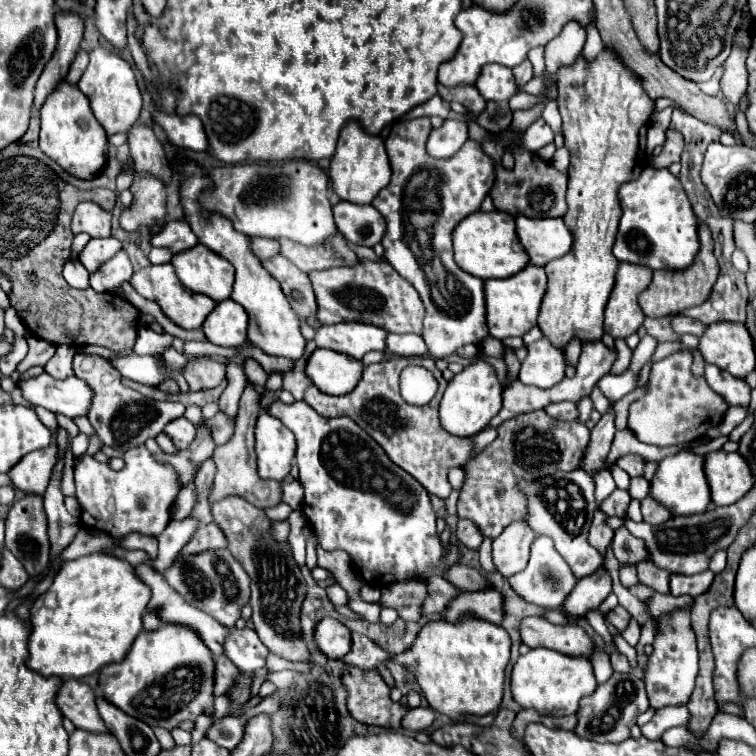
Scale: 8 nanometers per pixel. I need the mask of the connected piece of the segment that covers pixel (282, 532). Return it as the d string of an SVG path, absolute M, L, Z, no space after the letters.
M284 520L284 522L272 522L272 536L280 542L286 542L288 540L288 534L290 534L290 524Z

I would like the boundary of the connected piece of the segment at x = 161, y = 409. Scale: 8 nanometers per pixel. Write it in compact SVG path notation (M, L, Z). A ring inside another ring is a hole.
M76 352L74 360L72 360L72 368L74 368L74 376L88 382L90 388L94 390L94 402L88 412L88 420L106 446L126 452L128 448L144 444L146 438L162 432L164 424L168 424L168 420L176 420L176 416L184 416L186 406L182 402L152 400L132 388L122 386L120 372L116 372L116 368L112 368L112 364L108 364L106 358Z

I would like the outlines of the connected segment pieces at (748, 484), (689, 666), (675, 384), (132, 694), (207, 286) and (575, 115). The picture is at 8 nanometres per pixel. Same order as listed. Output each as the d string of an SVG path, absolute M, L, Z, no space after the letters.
M710 452L704 456L704 474L710 484L712 502L728 506L752 488L752 472L738 452Z
M672 612L672 620L656 620L656 638L654 638L654 652L646 662L646 692L650 698L650 706L664 708L686 704L692 688L694 678L698 674L698 652L696 652L696 638L690 626L690 612Z
M684 350L652 362L646 394L630 404L628 428L640 442L654 446L676 446L702 438L710 428L722 422L726 410L728 404L724 404L724 400L708 388L706 378L692 374L692 354Z
M160 624L158 630L142 632L126 658L120 664L108 664L100 670L100 692L102 696L124 710L126 714L144 720L146 724L162 726L168 730L174 730L184 720L196 720L200 714L204 714L206 708L214 706L212 686L214 686L214 656L208 650L208 646L192 632L192 628L184 628L180 624Z
M198 244L188 250L180 250L172 256L172 266L178 280L192 292L200 292L220 302L230 298L234 268L228 260Z
M606 48L590 62L580 54L576 58L576 64L568 64L560 68L556 74L556 86L558 86L558 106L564 120L564 146L570 152L570 168L568 168L568 212L564 214L564 224L568 224L568 230L574 236L572 248L568 254L564 254L558 260L552 260L544 266L548 276L548 288L546 296L542 300L538 326L546 338L550 338L552 344L558 348L564 348L570 338L578 336L584 340L598 340L602 338L602 320L604 320L604 308L608 302L608 296L614 286L614 274L618 260L612 254L618 220L620 220L620 204L616 198L616 192L620 184L634 180L640 176L642 168L648 166L646 156L646 132L650 126L650 114L654 112L654 102L650 96L636 84L636 76L612 56Z

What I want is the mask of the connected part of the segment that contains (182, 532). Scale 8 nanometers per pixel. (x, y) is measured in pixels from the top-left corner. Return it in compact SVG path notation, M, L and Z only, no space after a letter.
M188 516L186 520L172 520L166 526L166 530L158 536L160 540L158 556L154 560L146 560L146 564L162 574L178 556L178 552L184 548L184 544L188 544L188 540L194 536L198 526L200 524L196 524L196 518L192 516Z

